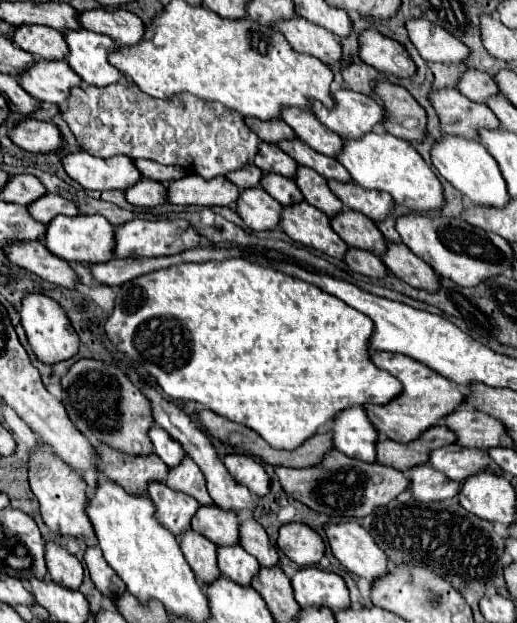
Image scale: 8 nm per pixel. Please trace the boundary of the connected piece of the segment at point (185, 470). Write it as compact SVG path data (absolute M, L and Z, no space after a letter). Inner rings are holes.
M185 458L179 466L171 468L165 484L177 492L193 496L203 506L213 506L213 500L205 488L203 472L199 470L199 466L191 458Z

